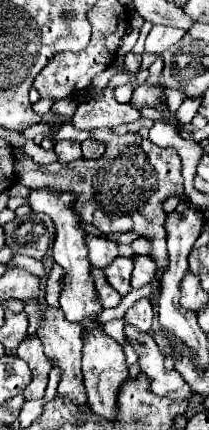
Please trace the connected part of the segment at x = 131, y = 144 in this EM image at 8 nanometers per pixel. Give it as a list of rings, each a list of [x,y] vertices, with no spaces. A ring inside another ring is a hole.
[[[102,129],[100,133],[92,131],[92,139],[104,141],[106,143],[106,153],[96,159],[96,161],[74,161],[68,165],[38,165],[34,163],[22,147],[18,147],[18,175],[16,179],[26,185],[28,189],[42,189],[42,187],[52,187],[58,191],[72,191],[78,201],[76,201],[76,211],[80,213],[84,223],[90,223],[98,227],[104,235],[116,233],[116,231],[132,231],[140,237],[150,239],[150,257],[156,263],[156,279],[162,279],[166,271],[166,231],[164,231],[164,221],[166,221],[166,211],[162,209],[162,201],[172,195],[182,195],[182,173],[180,173],[180,157],[176,149],[162,149],[152,145],[148,139],[142,139],[134,133],[126,133],[122,137],[116,137],[110,133],[110,129]]]

